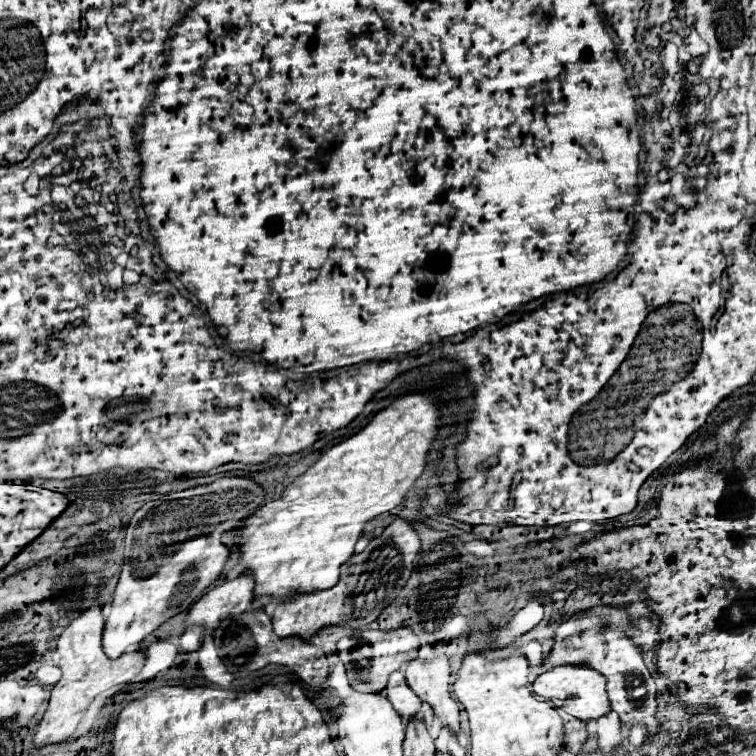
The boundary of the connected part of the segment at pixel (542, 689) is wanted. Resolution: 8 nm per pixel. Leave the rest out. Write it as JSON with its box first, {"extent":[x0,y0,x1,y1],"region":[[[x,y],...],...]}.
{"extent":[533,666,611,722],"region":[[[557,666],[551,672],[541,674],[535,684],[533,690],[547,698],[553,706],[557,706],[559,710],[579,718],[581,722],[589,722],[589,720],[597,720],[605,714],[611,712],[611,704],[605,692],[605,678],[595,672],[593,668],[569,668],[569,666]]]}

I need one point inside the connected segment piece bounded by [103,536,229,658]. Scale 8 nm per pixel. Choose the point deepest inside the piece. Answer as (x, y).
(140, 605)

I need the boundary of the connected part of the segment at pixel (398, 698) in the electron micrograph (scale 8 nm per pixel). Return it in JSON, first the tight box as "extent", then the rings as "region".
{"extent":[387,672,421,722],"region":[[[393,672],[389,676],[387,698],[393,704],[393,708],[397,710],[397,714],[405,722],[411,720],[411,718],[415,718],[417,712],[421,710],[421,700],[419,700],[419,696],[415,692],[411,692],[411,688],[407,688],[403,672]]]}

